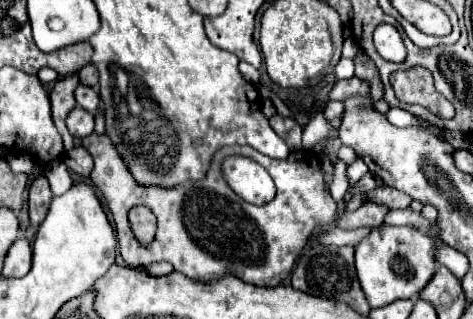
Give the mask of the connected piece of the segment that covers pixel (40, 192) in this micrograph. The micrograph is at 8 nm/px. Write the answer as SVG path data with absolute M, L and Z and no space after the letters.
M39 176L33 180L31 188L29 188L29 218L31 218L31 228L37 228L45 216L47 216L47 208L53 200L53 192L49 188L49 182L45 180L45 176Z

